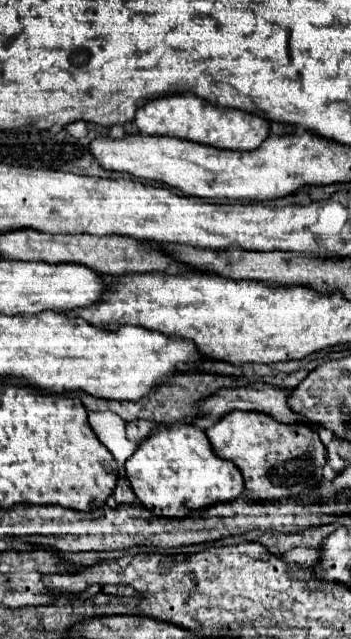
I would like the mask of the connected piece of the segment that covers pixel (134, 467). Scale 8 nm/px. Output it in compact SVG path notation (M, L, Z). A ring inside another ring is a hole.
M189 423L167 427L141 441L125 469L133 493L157 517L185 517L191 509L235 501L245 489L241 471L231 461L219 459L207 435Z

